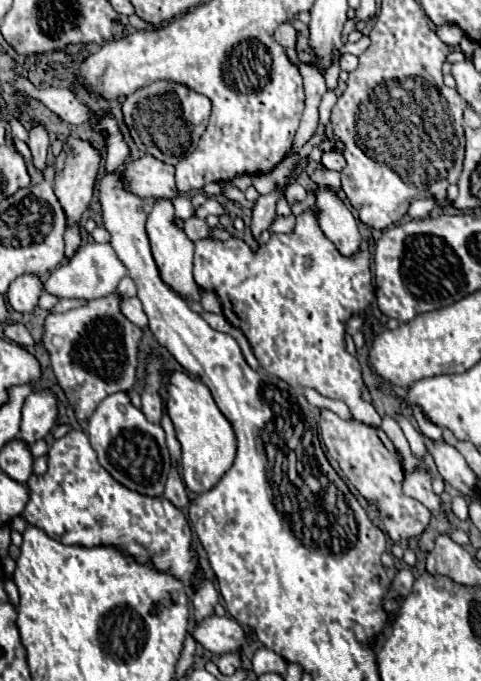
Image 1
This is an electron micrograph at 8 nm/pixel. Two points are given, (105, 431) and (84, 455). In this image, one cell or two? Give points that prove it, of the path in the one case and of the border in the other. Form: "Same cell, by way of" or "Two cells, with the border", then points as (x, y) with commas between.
Two cells, with the border (85, 430), (102, 468), (105, 468), (114, 480), (117, 480), (128, 489)

